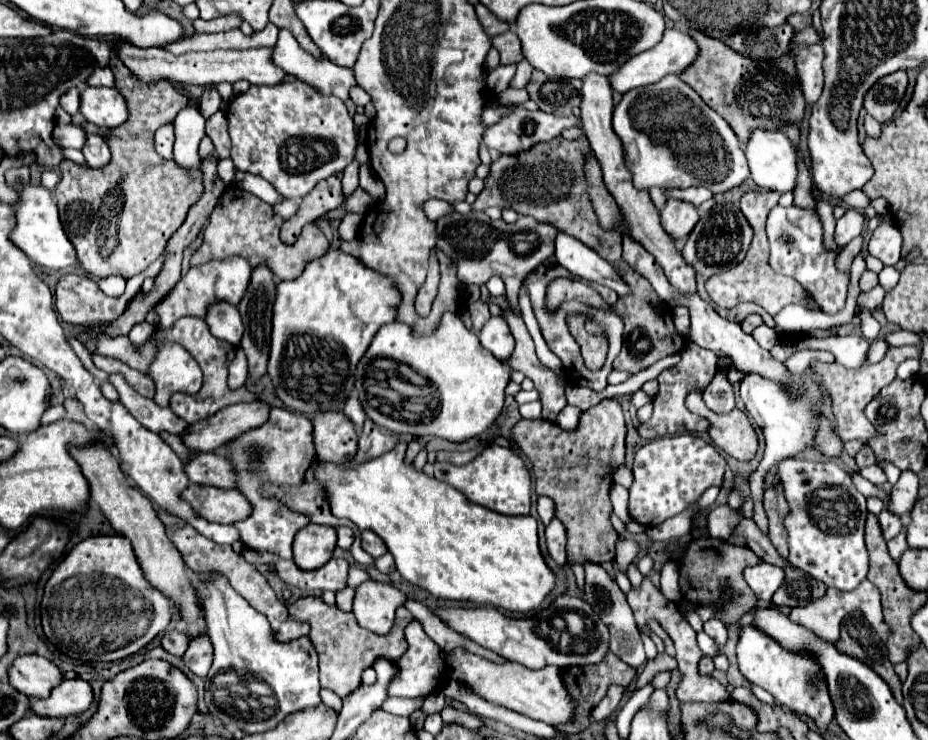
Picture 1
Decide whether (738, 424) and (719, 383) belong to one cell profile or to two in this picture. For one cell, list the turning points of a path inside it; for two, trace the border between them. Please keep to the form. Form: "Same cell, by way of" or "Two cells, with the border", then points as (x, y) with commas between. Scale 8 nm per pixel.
Two cells, with the border (702, 391), (703, 400), (705, 401), (705, 404), (707, 405), (707, 408), (709, 410), (712, 410), (717, 414), (723, 415), (731, 413), (736, 408)

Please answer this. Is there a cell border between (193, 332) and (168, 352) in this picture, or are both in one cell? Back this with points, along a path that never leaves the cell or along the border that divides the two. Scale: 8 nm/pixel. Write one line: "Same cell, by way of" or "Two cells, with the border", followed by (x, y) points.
Two cells, with the border (161, 341), (171, 341), (180, 344), (185, 350), (188, 350), (189, 354), (193, 356), (195, 362), (199, 365), (199, 368), (201, 368), (202, 376)

